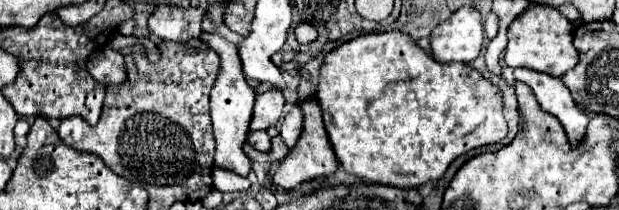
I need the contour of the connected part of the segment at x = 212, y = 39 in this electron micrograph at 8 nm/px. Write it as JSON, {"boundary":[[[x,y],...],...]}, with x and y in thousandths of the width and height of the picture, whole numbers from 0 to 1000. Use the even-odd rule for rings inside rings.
{"boundary":[[[326,152],[323,181],[355,267],[355,352],[352,352],[352,371],[346,390],[342,438],[339,438],[339,552],[342,552],[346,657],[349,657],[346,781],[355,790],[355,800],[378,810],[378,819],[397,838],[404,819],[404,800],[407,800],[407,771],[394,743],[391,686],[394,686],[394,667],[401,648],[401,600],[404,600],[404,562],[407,562],[414,438],[397,390],[397,362],[394,362],[394,333],[391,333],[391,295],[388,295],[381,210],[368,200],[355,162],[339,162],[339,152]]]}

